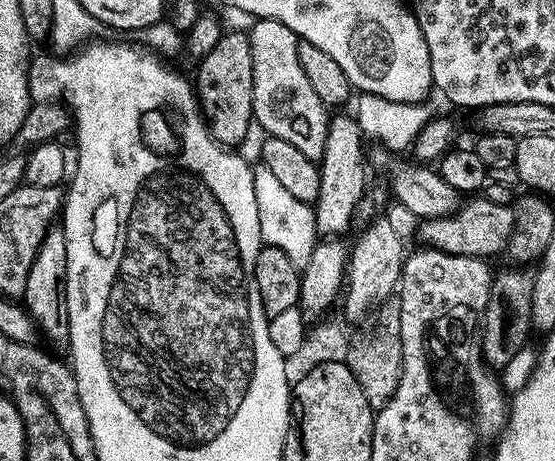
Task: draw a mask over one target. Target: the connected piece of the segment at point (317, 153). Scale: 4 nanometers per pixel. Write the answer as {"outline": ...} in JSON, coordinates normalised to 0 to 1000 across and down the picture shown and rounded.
{"outline":[[[463,39],[454,52],[456,63],[445,69],[452,137],[458,143],[454,258],[463,278],[472,278],[472,289],[510,299],[510,308],[524,308],[524,317],[553,334],[553,343],[577,349],[582,321],[589,317],[589,273],[596,243],[575,204],[568,204],[546,143],[539,143],[539,82],[501,43]]]}

